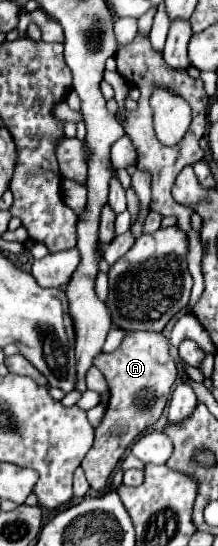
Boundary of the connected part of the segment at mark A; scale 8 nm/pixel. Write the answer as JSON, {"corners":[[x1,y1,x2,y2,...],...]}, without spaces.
{"corners":[[132,331,127,337,125,347,119,347,113,353,101,351,97,359,93,359,93,365,103,373,111,391,107,413,101,425,95,429,95,443,81,463,89,485,97,491,103,491,107,487,111,471,123,457,125,449,133,443,133,439,147,427,151,427,163,413,163,407,177,377,177,365,169,357,167,345,169,341,163,333]]}

